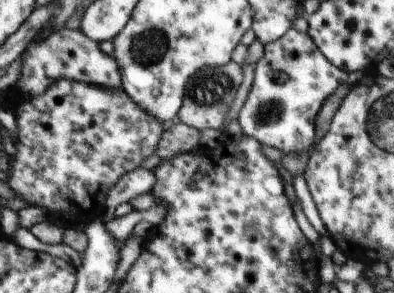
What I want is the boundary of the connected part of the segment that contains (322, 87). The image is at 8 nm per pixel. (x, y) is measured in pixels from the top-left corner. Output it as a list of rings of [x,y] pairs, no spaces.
[[[287,30],[284,36],[266,44],[263,55],[257,60],[250,92],[237,118],[243,134],[284,153],[303,153],[315,142],[315,118],[324,101],[347,80],[348,73],[336,68],[321,53],[308,32]]]

